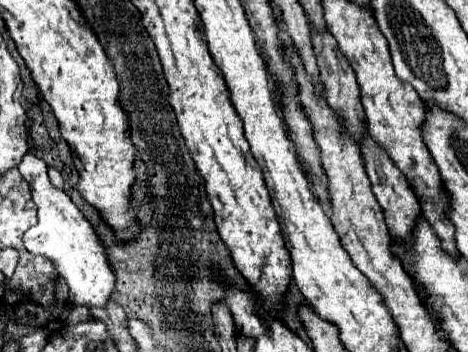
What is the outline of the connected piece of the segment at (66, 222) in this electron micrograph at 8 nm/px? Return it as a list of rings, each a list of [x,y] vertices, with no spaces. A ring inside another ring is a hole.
[[[28,151],[18,165],[18,171],[22,173],[22,177],[30,183],[32,199],[38,207],[38,223],[24,233],[24,247],[34,255],[44,255],[52,261],[58,275],[70,287],[72,305],[106,307],[114,291],[114,275],[108,267],[106,253],[92,225],[82,215],[82,211],[72,203],[72,199],[64,191],[52,187],[52,183],[48,181],[46,169],[48,169],[46,163],[38,159],[32,151]]]

